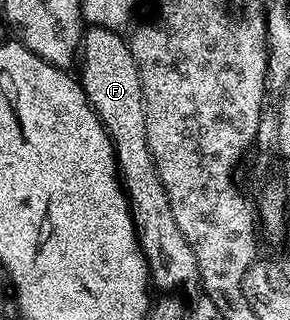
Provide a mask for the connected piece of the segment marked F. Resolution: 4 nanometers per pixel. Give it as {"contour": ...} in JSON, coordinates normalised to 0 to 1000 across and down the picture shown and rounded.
{"contour":[[[303,84],[286,103],[279,141],[279,197],[269,203],[266,247],[283,263],[321,344],[341,378],[362,394],[376,431],[397,459],[397,503],[410,513],[410,559],[424,569],[424,597],[438,603],[438,631],[452,641],[452,678],[466,697],[466,728],[479,738],[479,766],[507,813],[507,847],[521,853],[521,881],[548,906],[603,906],[641,888],[686,875],[679,806],[666,794],[666,769],[638,756],[638,731],[610,709],[597,684],[597,656],[583,656],[583,606],[569,606],[569,581],[555,581],[555,556],[541,544],[541,519],[528,481],[514,469],[514,431],[500,419],[500,331],[486,281],[486,231],[472,231],[472,194],[459,194],[452,141],[424,125],[390,88]]]}

